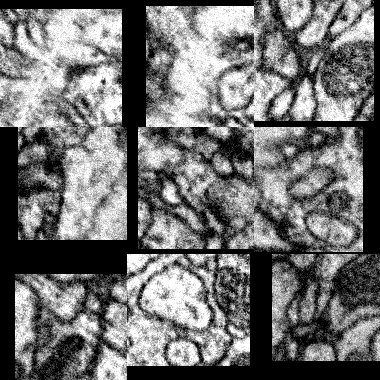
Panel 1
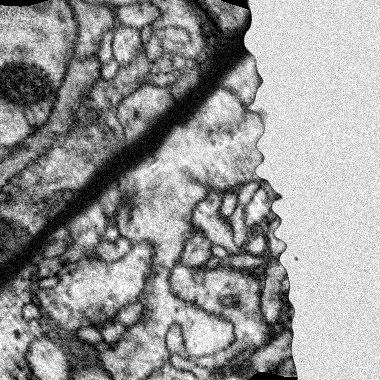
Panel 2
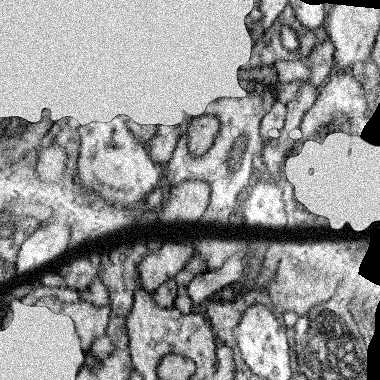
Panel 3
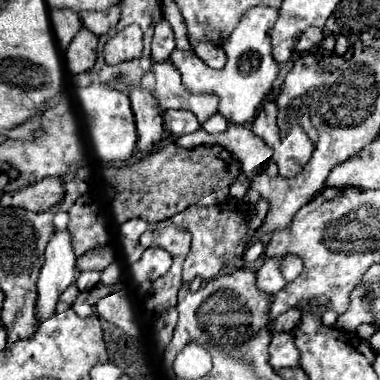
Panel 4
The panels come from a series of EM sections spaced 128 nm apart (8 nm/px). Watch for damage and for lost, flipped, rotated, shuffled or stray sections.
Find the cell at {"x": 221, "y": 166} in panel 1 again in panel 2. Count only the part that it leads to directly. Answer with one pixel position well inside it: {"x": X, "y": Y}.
{"x": 198, "y": 250}

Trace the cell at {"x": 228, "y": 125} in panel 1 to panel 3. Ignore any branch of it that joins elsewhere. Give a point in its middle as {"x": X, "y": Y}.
{"x": 190, "y": 201}

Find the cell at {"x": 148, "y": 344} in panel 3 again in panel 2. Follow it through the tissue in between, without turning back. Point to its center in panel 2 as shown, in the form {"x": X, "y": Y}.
{"x": 234, "y": 294}

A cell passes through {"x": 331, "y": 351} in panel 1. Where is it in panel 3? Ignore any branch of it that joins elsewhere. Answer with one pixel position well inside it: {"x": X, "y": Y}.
{"x": 264, "y": 214}

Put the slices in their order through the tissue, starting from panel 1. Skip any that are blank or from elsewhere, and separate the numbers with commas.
1, 3, 2, 4

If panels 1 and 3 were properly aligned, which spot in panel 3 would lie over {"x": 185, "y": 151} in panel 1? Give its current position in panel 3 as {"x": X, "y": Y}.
{"x": 130, "y": 283}

